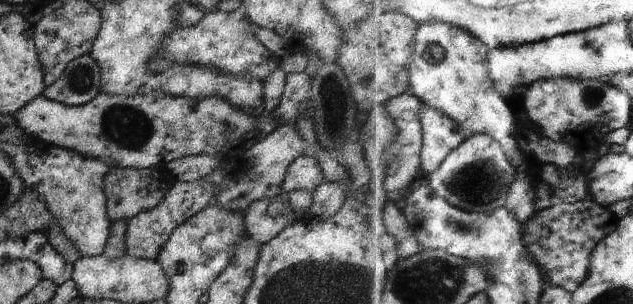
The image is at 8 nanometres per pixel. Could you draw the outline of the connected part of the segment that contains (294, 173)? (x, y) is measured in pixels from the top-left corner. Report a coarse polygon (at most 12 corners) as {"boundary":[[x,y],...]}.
{"boundary":[[303,154],[287,167],[281,190],[314,190],[324,174]]}

